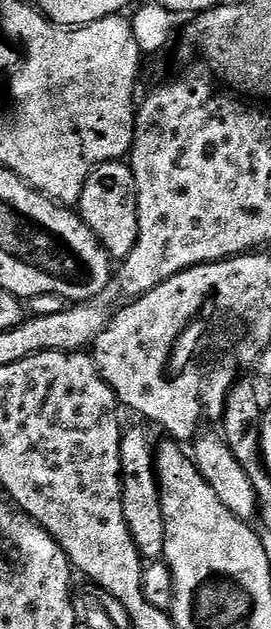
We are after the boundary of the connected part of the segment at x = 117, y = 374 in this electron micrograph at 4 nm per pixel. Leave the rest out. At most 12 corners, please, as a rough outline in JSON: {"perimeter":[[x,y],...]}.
{"perimeter":[[190,272],[134,298],[93,342],[126,408],[183,443],[183,403],[161,369],[193,311]]}

